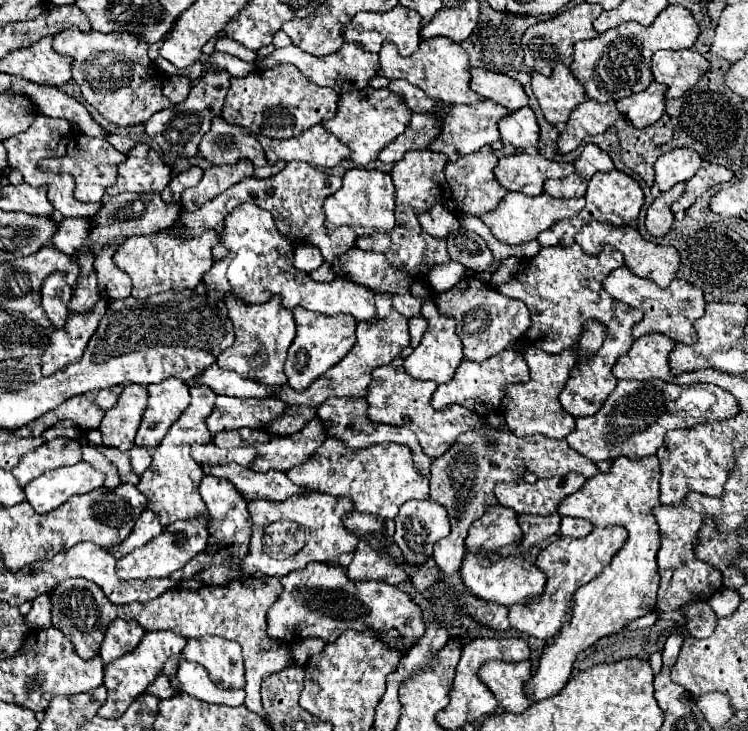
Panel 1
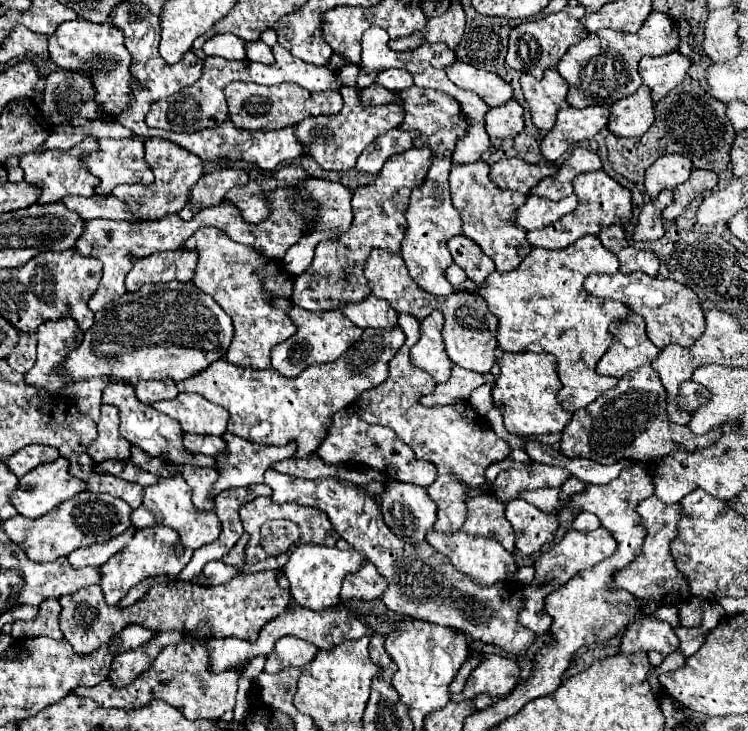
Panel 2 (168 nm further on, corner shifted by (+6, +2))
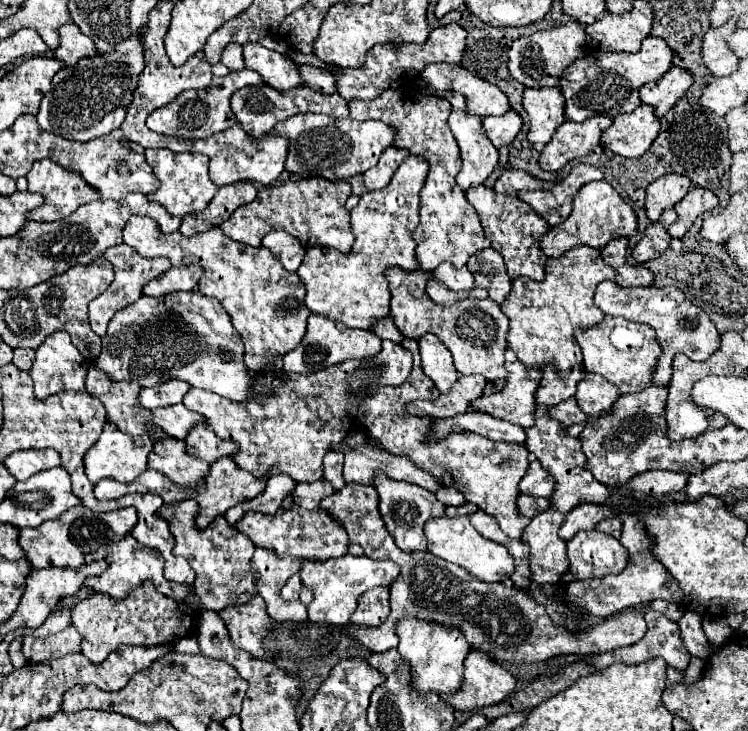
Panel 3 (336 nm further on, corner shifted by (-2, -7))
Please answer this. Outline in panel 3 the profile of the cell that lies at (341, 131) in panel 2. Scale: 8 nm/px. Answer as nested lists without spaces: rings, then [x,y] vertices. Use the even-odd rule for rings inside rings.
[[[304,113],[290,117],[274,127],[274,133],[280,133],[290,139],[290,151],[286,159],[286,171],[298,173],[302,177],[324,177],[328,181],[348,181],[350,177],[368,171],[376,165],[380,153],[394,143],[396,129],[382,121],[354,121],[332,119],[328,115]]]

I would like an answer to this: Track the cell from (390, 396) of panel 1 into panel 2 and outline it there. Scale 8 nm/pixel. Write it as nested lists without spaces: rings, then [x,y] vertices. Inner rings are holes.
[[[399,314],[397,323],[406,340],[396,358],[390,360],[390,376],[380,386],[360,394],[358,402],[352,404],[352,410],[368,424],[392,428],[398,438],[412,448],[414,456],[418,460],[432,462],[438,474],[452,474],[468,488],[482,488],[486,484],[484,470],[494,462],[502,462],[510,454],[510,446],[506,440],[496,436],[486,418],[482,418],[470,405],[459,409],[453,405],[425,407],[418,404],[418,398],[432,392],[434,384],[428,372],[422,372],[410,362],[410,348],[420,338],[418,322],[412,315]]]

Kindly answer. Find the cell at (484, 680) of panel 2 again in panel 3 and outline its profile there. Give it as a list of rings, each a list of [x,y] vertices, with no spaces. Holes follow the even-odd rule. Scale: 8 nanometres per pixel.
[[[472,649],[464,661],[464,683],[460,691],[442,695],[442,699],[456,711],[472,711],[502,703],[516,691],[516,677],[496,661],[488,659],[484,651]]]

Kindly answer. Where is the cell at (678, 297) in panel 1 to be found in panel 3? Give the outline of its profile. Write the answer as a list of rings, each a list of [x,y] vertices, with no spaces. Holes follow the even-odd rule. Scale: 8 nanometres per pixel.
[[[604,281],[596,287],[594,305],[606,315],[648,323],[656,331],[656,339],[664,355],[658,359],[654,385],[668,385],[672,375],[672,359],[676,353],[684,353],[692,361],[706,361],[720,347],[720,333],[716,331],[714,323],[700,307],[692,305],[678,287],[620,287],[614,281]]]

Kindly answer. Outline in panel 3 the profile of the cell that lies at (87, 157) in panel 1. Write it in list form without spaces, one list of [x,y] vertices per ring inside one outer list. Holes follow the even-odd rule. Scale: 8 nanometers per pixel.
[[[50,159],[36,161],[26,177],[28,177],[28,191],[40,193],[46,199],[42,207],[36,207],[32,213],[28,213],[28,221],[30,219],[34,219],[34,221],[58,221],[58,219],[68,217],[72,211],[76,211],[76,207],[100,199],[100,193],[96,193],[96,189],[90,187],[82,179],[82,175],[78,175],[76,171],[68,171],[66,167],[50,161]]]

